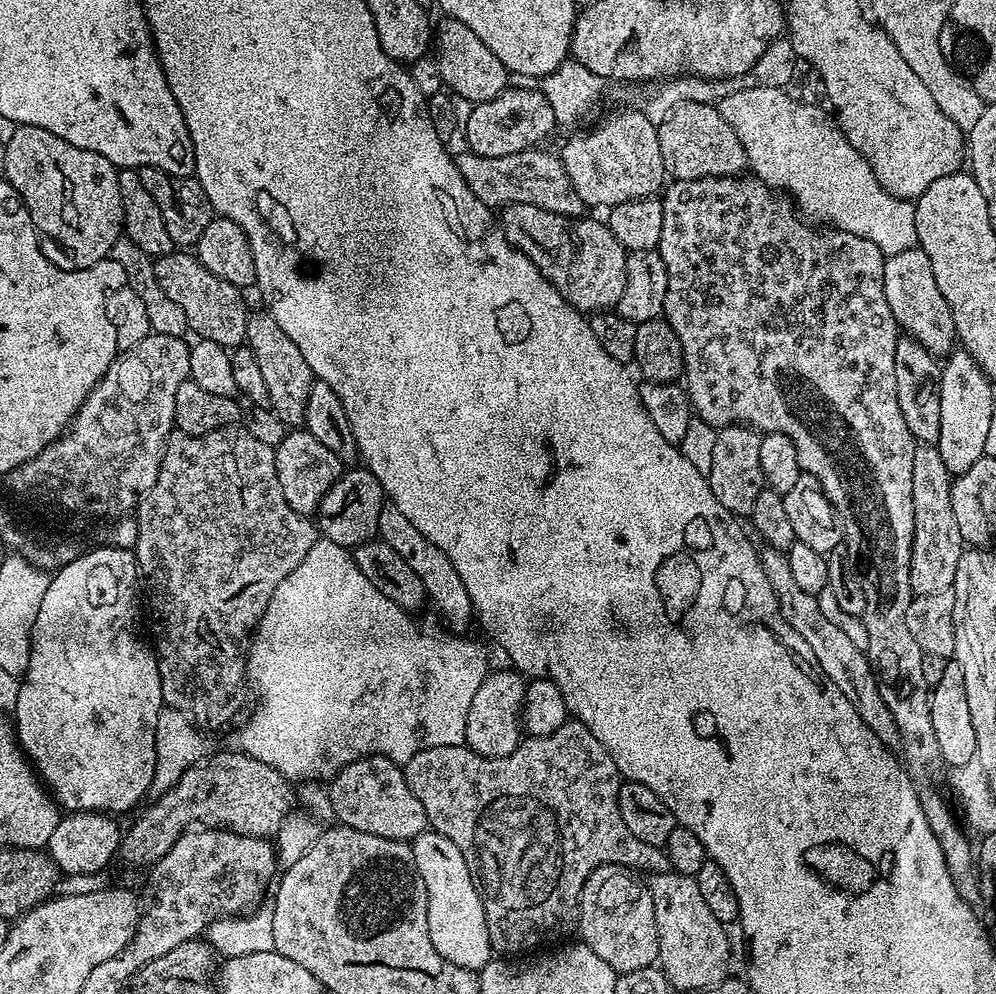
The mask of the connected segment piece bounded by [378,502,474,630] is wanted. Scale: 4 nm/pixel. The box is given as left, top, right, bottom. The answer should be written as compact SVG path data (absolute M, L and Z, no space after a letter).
M390 502L385 503L382 514L378 514L378 536L394 546L395 552L403 560L410 562L410 570L414 570L414 574L422 578L427 599L444 615L446 623L453 624L456 627L453 629L464 630L474 620L470 594L466 594L466 586L462 586L462 578L458 570L454 570L454 562L450 562L450 558L446 558L446 554L442 554L442 550L438 550L438 546L434 546L434 542L430 542L426 534L416 529L414 522L410 522L410 518L406 518L406 514L402 514L402 510L398 510Z

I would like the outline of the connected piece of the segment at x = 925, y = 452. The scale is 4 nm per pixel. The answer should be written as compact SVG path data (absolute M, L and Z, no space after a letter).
M917 443L914 450L914 538L910 554L910 586L915 595L934 594L956 583L958 574L958 558L963 554L966 541L958 530L958 522L954 518L954 502L950 502L953 473L948 471L946 462L942 462L942 454L935 444Z

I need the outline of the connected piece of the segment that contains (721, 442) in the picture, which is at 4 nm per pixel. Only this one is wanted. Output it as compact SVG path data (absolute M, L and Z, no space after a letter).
M743 424L721 427L714 438L714 455L710 461L710 470L706 473L706 479L712 488L714 498L718 498L718 502L722 502L722 506L726 506L726 510L730 510L732 515L737 518L747 517L751 513L758 494L766 487L762 474L762 462L758 455L760 438L761 433L757 429Z

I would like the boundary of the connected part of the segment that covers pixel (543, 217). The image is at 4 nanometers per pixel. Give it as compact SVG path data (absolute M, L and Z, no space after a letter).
M508 204L499 213L498 223L510 243L538 266L540 273L563 294L572 307L581 310L608 310L619 305L622 298L622 290L626 286L628 252L618 242L618 238L614 238L607 223L600 221L599 224L596 220L588 219L563 216L544 210L542 206Z

